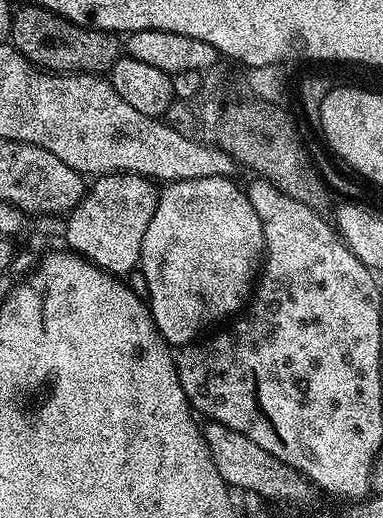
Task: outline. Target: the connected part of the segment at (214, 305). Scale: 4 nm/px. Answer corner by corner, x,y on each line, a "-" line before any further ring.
232,176
227,177
208,177
207,179
191,179
190,181
175,181
169,184
166,184
164,188
160,190
158,199
157,199
157,206
155,207
155,215
151,215
151,223
147,223
147,235
143,235
143,243
141,244
141,264
140,269
143,271
143,275
147,279
147,291
149,292
149,300
147,302
149,311
153,315
153,322
157,325
157,330
161,332
161,338
168,343
171,347
180,347
183,345
188,345
200,338
202,334
206,332
204,331
208,325
213,325
216,321
221,321
224,317
232,318
234,315
232,313
237,313
240,311
242,312
243,306
250,300
251,294
255,288
255,282
258,280
259,277
259,270
262,268
263,265
263,258
265,257
265,236
263,235
263,225
259,223
259,215
255,215
255,207
251,207
251,203
249,202
249,195
248,192
244,188
241,189
239,186
233,182
234,178

